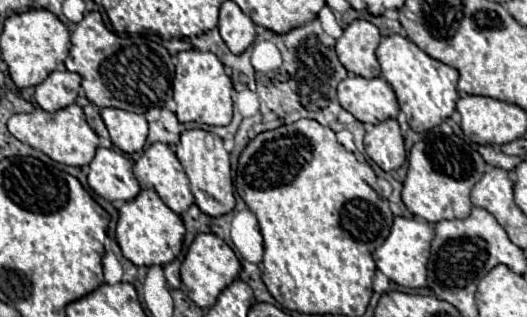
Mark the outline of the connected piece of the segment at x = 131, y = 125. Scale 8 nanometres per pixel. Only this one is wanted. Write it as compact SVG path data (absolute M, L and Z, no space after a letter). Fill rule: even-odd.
M104 108L102 120L110 132L112 144L118 146L122 152L134 154L144 148L148 136L148 122L142 114L118 108Z

